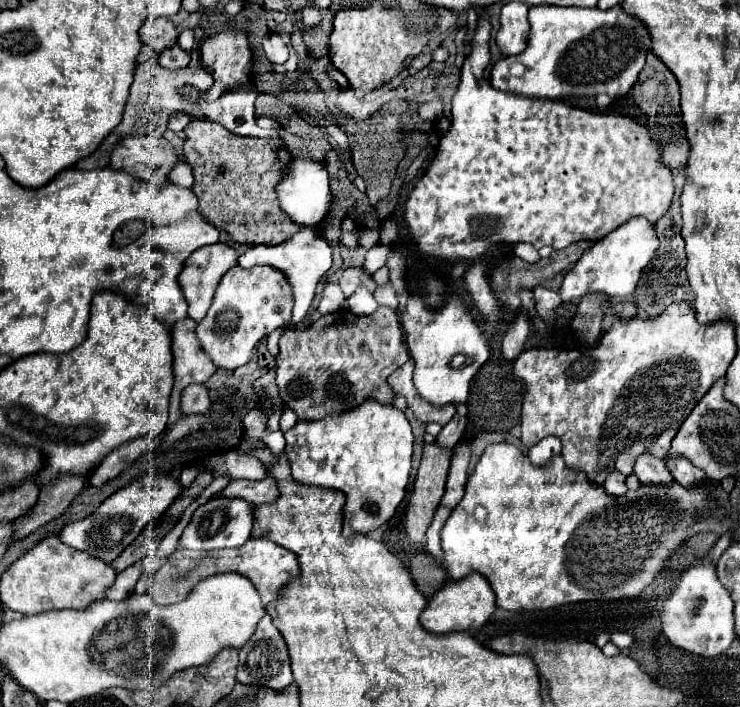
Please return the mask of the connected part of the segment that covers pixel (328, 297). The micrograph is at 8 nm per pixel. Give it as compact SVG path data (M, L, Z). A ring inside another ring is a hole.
M327 283L325 285L325 291L323 291L323 297L321 297L321 303L319 303L319 313L325 315L325 313L333 313L333 311L339 311L345 307L345 295L341 291L341 287L337 283Z

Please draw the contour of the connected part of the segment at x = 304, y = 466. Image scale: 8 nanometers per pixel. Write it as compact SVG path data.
M369 399L349 413L329 415L319 421L299 421L293 429L285 431L285 439L287 439L285 453L289 457L295 481L307 485L321 485L327 489L339 489L347 495L343 517L343 535L347 539L351 539L355 533L367 535L379 529L395 515L407 491L413 457L413 433L403 411L395 409L393 405L381 405Z

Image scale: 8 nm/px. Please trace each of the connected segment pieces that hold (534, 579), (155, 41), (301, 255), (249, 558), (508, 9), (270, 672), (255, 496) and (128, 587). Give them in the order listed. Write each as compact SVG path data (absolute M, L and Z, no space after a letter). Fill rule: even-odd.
M493 443L479 457L467 479L463 499L441 529L443 565L453 581L471 571L479 571L491 583L497 607L511 611L637 597L653 583L665 559L689 537L689 529L699 517L705 517L705 499L707 489L683 489L679 483L673 487L641 485L637 491L627 491L625 497L611 497L603 487L591 485L583 473L567 469L563 457L551 459L545 467L535 467L515 445Z
M157 17L157 19L147 19L143 23L141 37L159 55L159 53L163 53L165 49L169 49L177 43L179 31L177 31L177 27L173 25L171 19Z
M305 227L305 233L295 233L293 237L289 237L287 241L283 241L283 243L279 243L279 245L271 245L271 247L267 247L267 245L255 245L255 247L251 247L249 251L245 251L245 253L239 257L237 263L239 263L241 267L245 267L245 269L251 269L251 267L255 267L255 265L271 265L271 267L279 269L279 271L287 277L287 281L291 283L291 287L293 287L295 305L293 305L293 311L291 311L291 319L289 319L287 323L283 323L283 327L281 327L279 331L275 329L275 333L271 333L271 335L267 337L267 349L269 349L269 353L271 353L273 357L279 355L277 341L279 341L279 337L283 335L283 331L287 329L287 325L297 325L297 323L301 323L301 319L303 319L305 313L309 311L311 301L313 301L313 297L315 297L317 283L321 281L321 277L323 277L323 275L329 271L329 267L331 267L331 255L333 255L333 251L331 251L331 247L327 245L327 241L321 239L319 235L315 235L315 231L313 231L311 227Z
M259 537L259 539L249 539L243 547L239 549L223 549L219 551L219 557L215 557L215 565L219 565L219 573L223 571L235 571L235 567L245 573L247 579L251 579L251 583L257 587L261 599L263 599L263 605L271 603L277 593L281 591L283 585L287 585L291 579L299 577L299 561L295 557L295 553L291 553L289 549L269 541L267 537ZM235 559L237 559L237 565L235 565ZM233 567L233 569L229 569Z
M509 1L501 9L501 27L497 31L497 47L503 55L517 55L527 47L529 21L527 5L521 1Z
M265 615L265 617L259 621L257 631L253 633L253 637L247 641L247 645L245 645L243 649L239 649L237 681L239 681L239 683L265 685L265 687L271 687L271 689L285 689L287 685L293 683L291 661L289 661L287 645L285 645L281 633L277 631L277 627L273 625L273 621L271 621L269 615Z
M269 477L267 479L261 479L261 481L229 481L219 493L219 497L239 497L239 499L245 499L245 501L251 501L255 505L261 505L261 503L271 503L271 501L277 501L279 497L279 491L275 487L275 481L271 481Z
M143 561L127 567L123 573L119 573L119 577L115 579L115 585L107 591L107 597L109 599L115 599L115 601L121 601L125 597L129 597L139 581L139 577L145 573L143 569Z

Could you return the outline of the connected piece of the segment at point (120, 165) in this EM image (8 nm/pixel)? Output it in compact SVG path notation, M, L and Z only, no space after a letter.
M127 137L111 153L111 169L139 177L155 189L169 183L169 173L179 157L165 137Z

